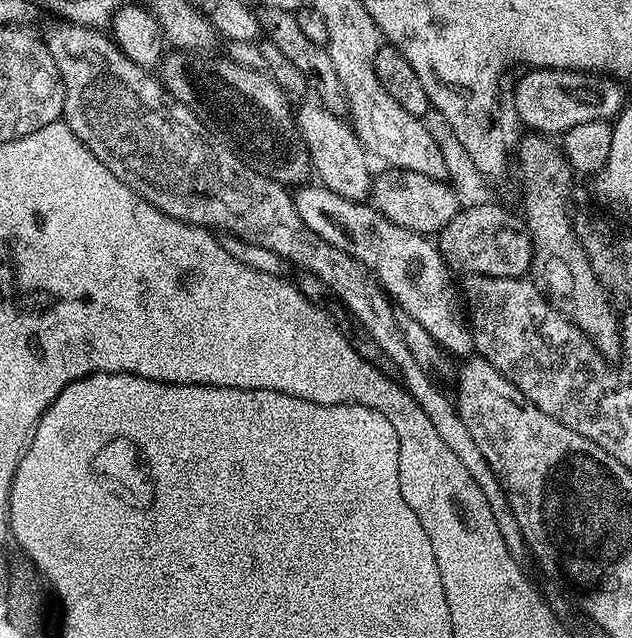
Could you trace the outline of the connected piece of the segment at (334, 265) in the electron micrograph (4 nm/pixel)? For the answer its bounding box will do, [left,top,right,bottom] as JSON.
[41,20,531,565]

